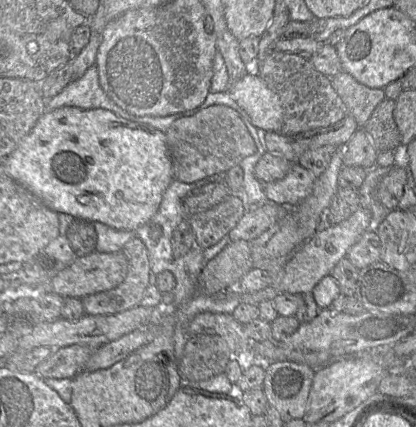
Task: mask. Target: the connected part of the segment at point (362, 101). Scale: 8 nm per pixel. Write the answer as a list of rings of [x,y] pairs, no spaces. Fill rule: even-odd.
[[[345,71],[330,78],[332,87],[343,101],[348,116],[352,116],[362,129],[376,106],[386,99],[383,89],[371,89]]]

